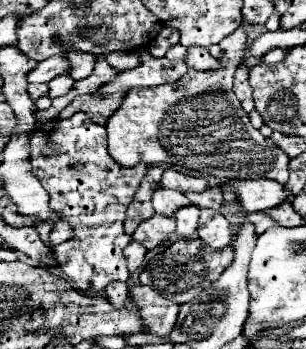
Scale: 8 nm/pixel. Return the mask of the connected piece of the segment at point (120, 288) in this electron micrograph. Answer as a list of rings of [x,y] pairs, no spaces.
[[[115,283],[115,285],[107,285],[105,289],[105,297],[107,301],[113,305],[113,309],[123,309],[125,301],[127,301],[127,285],[125,283]]]

